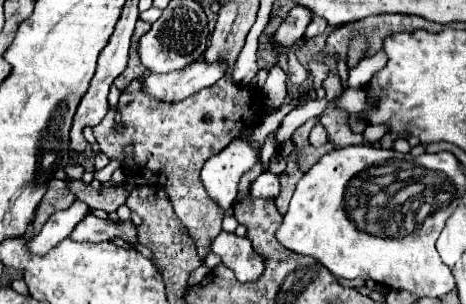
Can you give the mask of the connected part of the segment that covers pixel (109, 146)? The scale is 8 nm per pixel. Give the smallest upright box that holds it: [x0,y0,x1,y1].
[92,76,264,262]

